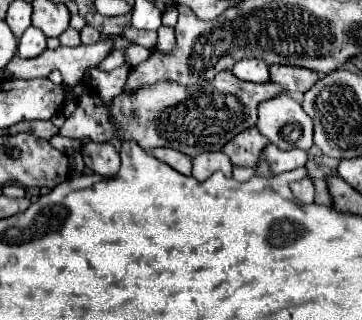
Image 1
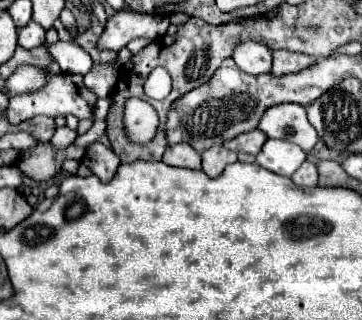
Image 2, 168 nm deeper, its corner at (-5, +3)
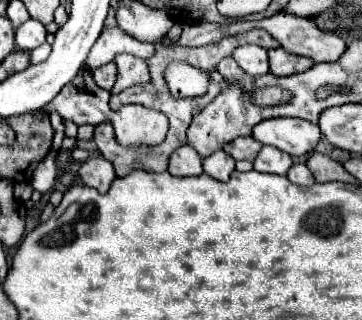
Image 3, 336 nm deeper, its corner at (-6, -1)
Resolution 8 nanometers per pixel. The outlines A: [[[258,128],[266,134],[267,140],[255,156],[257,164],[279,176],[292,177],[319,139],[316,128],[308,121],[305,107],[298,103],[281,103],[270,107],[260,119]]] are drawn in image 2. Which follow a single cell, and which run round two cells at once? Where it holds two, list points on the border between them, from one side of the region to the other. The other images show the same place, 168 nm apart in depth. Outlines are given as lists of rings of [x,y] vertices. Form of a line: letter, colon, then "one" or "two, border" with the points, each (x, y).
A: two, border (267, 139), (286, 139), (296, 143), (306, 153)

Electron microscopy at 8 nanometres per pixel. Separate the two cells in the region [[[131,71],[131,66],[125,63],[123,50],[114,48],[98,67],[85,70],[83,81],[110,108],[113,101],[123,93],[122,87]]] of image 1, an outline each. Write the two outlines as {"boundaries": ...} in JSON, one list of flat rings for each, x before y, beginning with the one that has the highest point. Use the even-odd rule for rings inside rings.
{"boundaries":[[[114,48,114,51,109,53,109,55,101,61,98,68,101,69,101,71,111,71,115,69,115,67,121,67,121,65,126,65,123,50]],[[121,65,111,71,101,71,98,67,85,70,83,81,90,86,91,91,98,95,101,102,108,108,121,95,125,86,126,76,132,71,130,65]]]}

